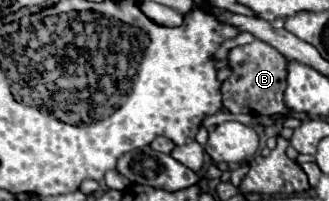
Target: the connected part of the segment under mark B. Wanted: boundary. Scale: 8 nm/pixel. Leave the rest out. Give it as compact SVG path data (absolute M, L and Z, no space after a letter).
M254 39L250 45L232 49L228 61L232 67L232 75L222 83L224 109L228 109L232 115L252 113L288 117L292 113L286 111L286 103L282 103L282 95L286 91L286 57L278 49L260 39Z

